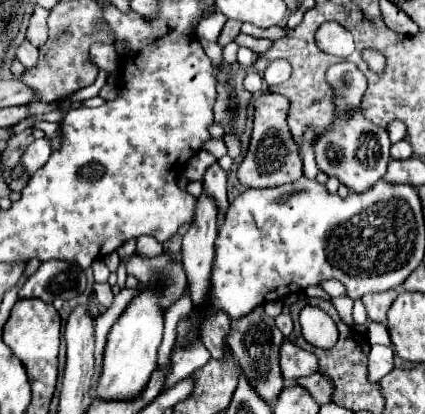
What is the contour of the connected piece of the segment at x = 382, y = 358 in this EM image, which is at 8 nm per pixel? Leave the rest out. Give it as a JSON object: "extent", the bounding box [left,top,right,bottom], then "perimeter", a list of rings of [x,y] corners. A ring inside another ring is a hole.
{"extent":[369,345,393,383],"perimeter":[[[371,345],[371,355],[369,355],[369,381],[375,383],[383,375],[387,375],[393,369],[393,349],[391,347],[381,347],[381,345]]]}

